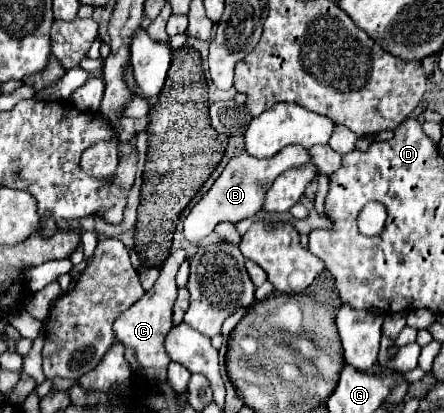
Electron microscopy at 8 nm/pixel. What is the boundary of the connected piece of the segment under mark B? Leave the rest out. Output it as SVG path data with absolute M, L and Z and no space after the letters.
M287 146L271 158L253 158L247 152L235 154L229 160L229 164L225 166L223 174L213 184L213 188L199 200L199 204L185 218L185 238L189 242L199 242L209 232L213 232L213 228L223 220L229 220L229 222L237 224L243 218L253 216L255 212L261 210L265 192L275 182L275 178L279 174L283 174L285 170L291 170L291 168L307 166L307 164L313 164L313 160L311 160L309 150L305 150L303 146Z

